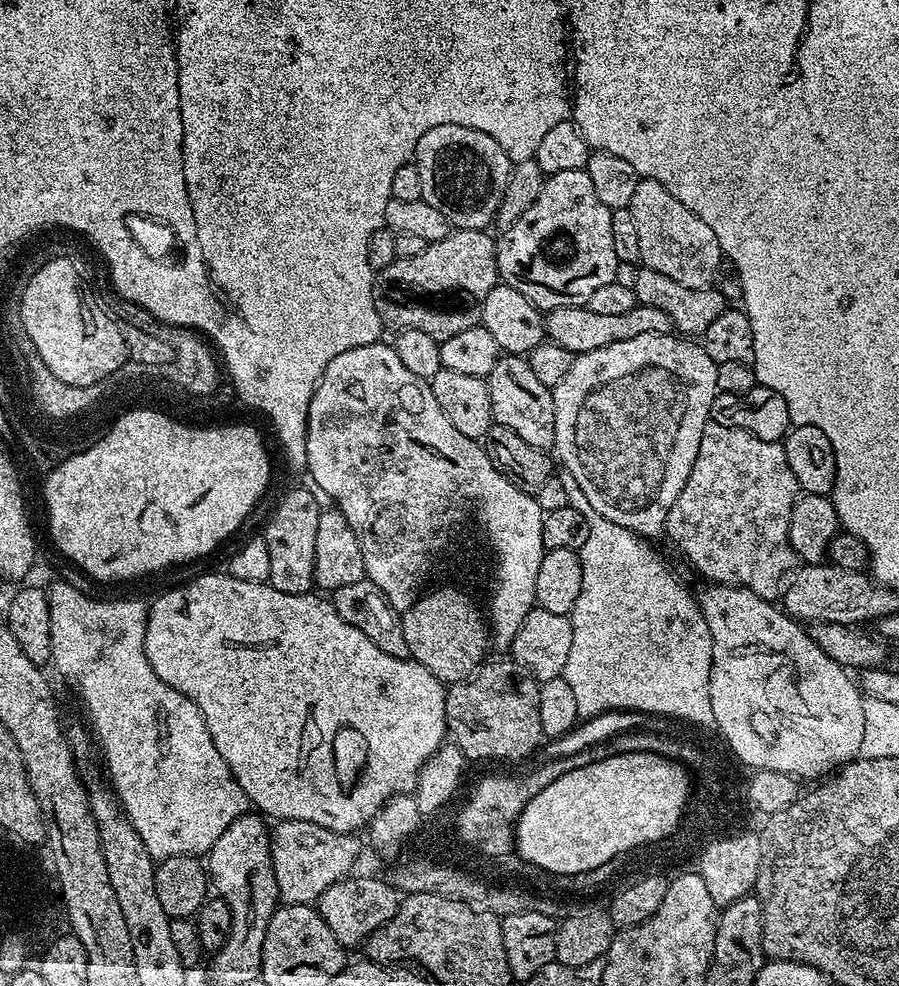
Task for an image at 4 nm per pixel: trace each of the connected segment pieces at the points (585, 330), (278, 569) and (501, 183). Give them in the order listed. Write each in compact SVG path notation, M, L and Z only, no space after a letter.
M637 304L630 314L594 314L588 307L555 308L544 317L544 331L551 343L570 350L573 354L598 350L598 346L610 346L610 342L626 342L626 338L638 338L638 334L667 336L673 331L670 318L654 306Z
M311 487L308 488L290 489L277 502L268 525L262 529L266 550L270 550L267 583L282 594L302 594L312 592L314 588L314 541L318 535L318 518L322 505L316 501L317 493Z
M447 124L446 126L434 126L434 130L426 130L416 147L414 163L418 174L422 174L422 200L434 210L441 212L448 219L449 225L453 229L479 228L487 229L496 219L496 211L504 197L504 191L510 180L510 174L514 167L514 162L490 138L490 134L482 134L482 130L474 130L466 126L457 124Z

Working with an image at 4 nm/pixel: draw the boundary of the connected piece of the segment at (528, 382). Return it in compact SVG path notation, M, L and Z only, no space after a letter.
M520 354L501 355L500 361L486 377L490 390L490 410L497 424L506 426L530 442L530 446L551 449L556 443L554 438L554 398L552 389L542 386L542 381L530 370L527 359Z

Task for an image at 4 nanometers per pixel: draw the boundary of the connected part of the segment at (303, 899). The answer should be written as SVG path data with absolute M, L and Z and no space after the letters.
M281 820L271 829L272 869L276 885L280 891L280 900L284 904L312 904L336 880L343 880L351 873L349 864L357 854L356 849L362 846L361 837L356 834L345 834L326 830L326 826L318 826L314 822L298 822L297 820Z

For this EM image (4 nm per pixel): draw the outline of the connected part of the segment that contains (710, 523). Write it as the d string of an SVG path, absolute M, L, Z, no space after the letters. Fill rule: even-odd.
M717 424L704 428L702 438L710 444L712 440L714 459L720 460L724 456L724 468L707 458L699 461L698 479L688 480L674 506L670 506L668 521L664 524L666 536L684 551L685 558L702 575L712 576L708 577L711 583L745 588L763 600L775 601L781 595L786 577L798 564L796 551L788 541L788 531L790 514L802 495L798 479L786 460L784 445L766 442L741 428ZM743 456L748 465L740 472L739 460ZM724 479L728 479L732 487L728 492L728 500L732 503L728 524L724 524L716 512L708 516L708 508L720 504L719 498L712 496L712 488L718 487Z

